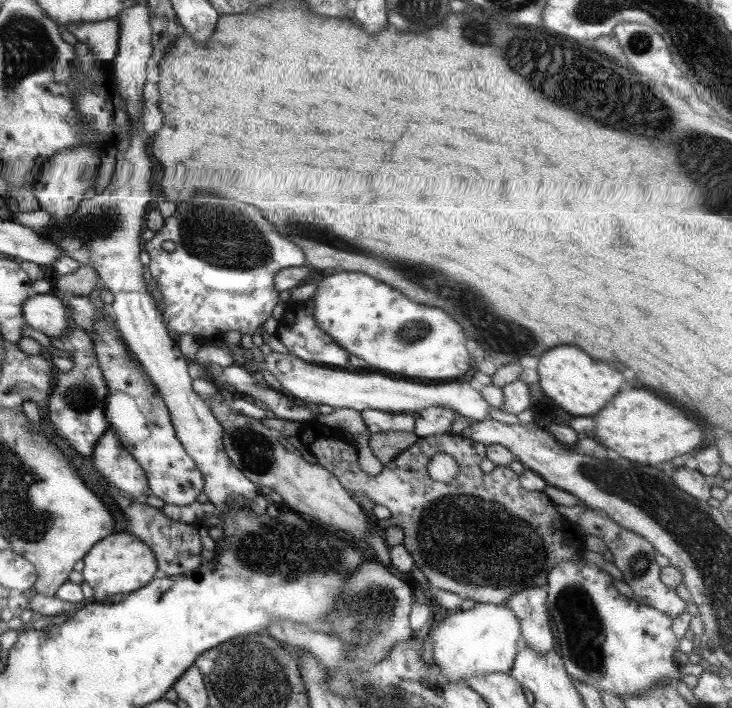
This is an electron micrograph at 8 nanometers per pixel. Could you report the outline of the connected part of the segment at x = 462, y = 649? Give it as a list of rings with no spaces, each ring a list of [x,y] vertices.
[[[476,603],[473,608],[455,610],[440,624],[434,623],[422,634],[430,638],[434,651],[427,657],[441,668],[446,680],[464,684],[468,678],[489,672],[510,671],[523,643],[522,628],[512,609],[502,604]]]

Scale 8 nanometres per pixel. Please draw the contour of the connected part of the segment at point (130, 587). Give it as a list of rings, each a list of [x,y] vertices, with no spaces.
[[[120,531],[105,536],[83,558],[84,580],[93,588],[93,598],[100,602],[110,601],[113,594],[128,594],[146,586],[154,579],[158,568],[156,555],[134,533]]]

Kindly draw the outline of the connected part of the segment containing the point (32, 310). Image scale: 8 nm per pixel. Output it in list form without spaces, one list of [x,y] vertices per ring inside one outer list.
[[[35,294],[24,299],[25,324],[49,337],[60,336],[67,328],[67,306],[56,295]]]

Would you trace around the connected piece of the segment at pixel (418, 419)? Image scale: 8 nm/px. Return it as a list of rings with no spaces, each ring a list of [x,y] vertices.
[[[429,406],[418,413],[414,413],[413,417],[415,418],[413,432],[418,438],[446,433],[447,428],[461,422],[456,411],[444,406]]]

